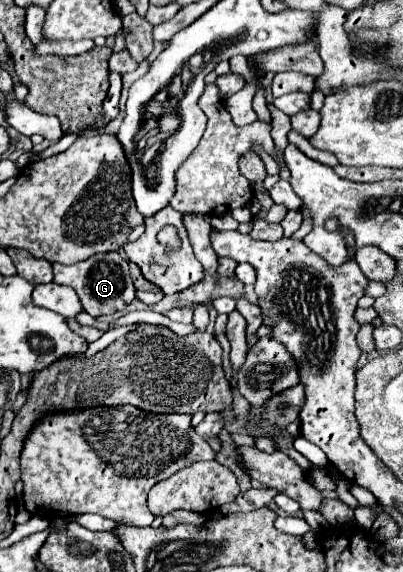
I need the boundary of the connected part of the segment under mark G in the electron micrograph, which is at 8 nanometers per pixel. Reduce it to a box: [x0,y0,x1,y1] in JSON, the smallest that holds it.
[52,252,134,316]

